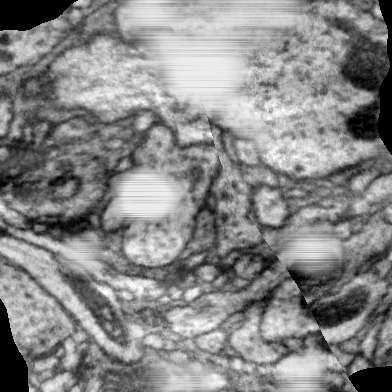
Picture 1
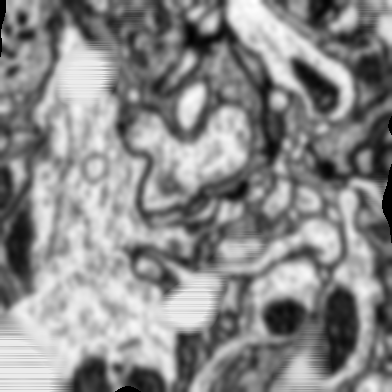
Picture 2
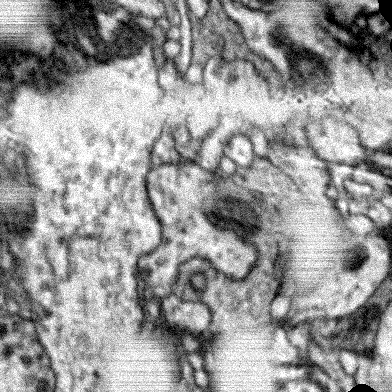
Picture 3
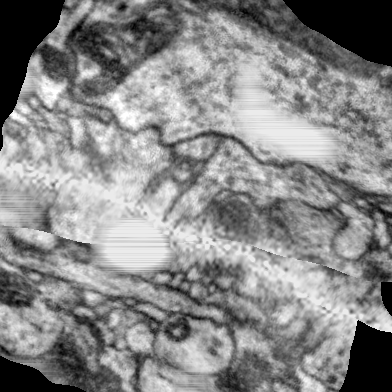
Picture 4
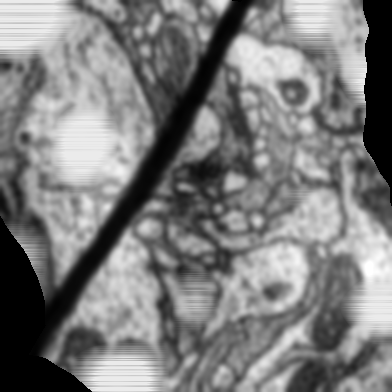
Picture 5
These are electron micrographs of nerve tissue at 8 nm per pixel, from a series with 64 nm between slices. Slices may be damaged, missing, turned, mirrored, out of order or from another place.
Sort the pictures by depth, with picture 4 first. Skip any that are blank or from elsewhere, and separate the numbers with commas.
4, 3, 5, 2, 1

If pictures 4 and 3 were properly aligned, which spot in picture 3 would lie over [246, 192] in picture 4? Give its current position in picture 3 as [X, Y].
[198, 221]

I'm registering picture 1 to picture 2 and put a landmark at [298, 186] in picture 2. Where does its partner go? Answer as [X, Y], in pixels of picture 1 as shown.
[192, 335]

